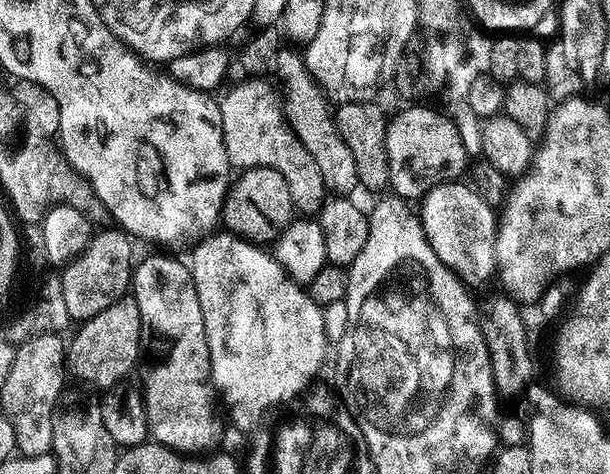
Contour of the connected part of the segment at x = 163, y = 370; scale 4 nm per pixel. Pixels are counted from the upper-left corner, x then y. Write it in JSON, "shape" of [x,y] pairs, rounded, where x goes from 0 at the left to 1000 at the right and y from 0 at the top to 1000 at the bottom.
{"shape":[[[241,538],[223,553],[215,584],[213,620],[225,643],[231,673],[234,816],[231,831],[241,865],[241,907],[256,935],[302,956],[339,956],[359,926],[366,901],[352,869],[356,842],[343,806],[346,764],[343,728],[336,719],[336,677],[330,669],[330,635],[323,635],[323,610],[316,601],[311,561],[280,538]]]}

